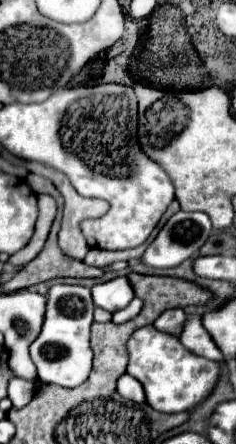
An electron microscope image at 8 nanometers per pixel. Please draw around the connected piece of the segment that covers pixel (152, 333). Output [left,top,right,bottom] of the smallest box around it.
[126,325,218,411]

